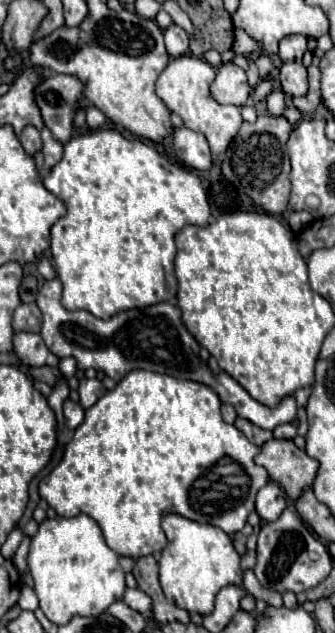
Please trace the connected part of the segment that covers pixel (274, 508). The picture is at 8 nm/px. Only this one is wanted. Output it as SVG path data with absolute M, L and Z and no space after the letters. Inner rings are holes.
M269 482L265 488L259 490L257 494L257 512L261 516L261 520L265 522L273 522L281 516L281 512L285 510L287 500L285 500L285 492L281 490L281 486L277 482Z

